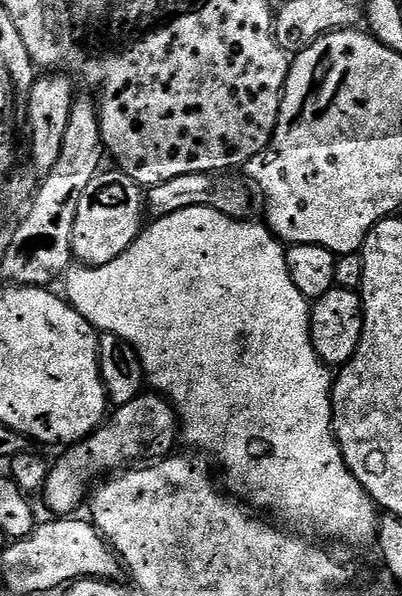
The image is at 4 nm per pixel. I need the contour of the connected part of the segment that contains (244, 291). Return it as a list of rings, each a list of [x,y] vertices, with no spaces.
[[[194,206],[186,210],[178,210],[174,214],[166,214],[160,219],[153,219],[133,244],[112,262],[107,262],[106,265],[97,268],[73,267],[63,281],[63,284],[65,283],[63,291],[66,293],[68,303],[78,310],[78,314],[82,314],[82,318],[88,320],[91,327],[101,333],[109,332],[122,338],[136,351],[144,371],[147,387],[165,397],[168,403],[176,409],[176,418],[182,429],[183,443],[185,440],[186,443],[196,447],[193,449],[199,450],[209,457],[216,456],[217,462],[224,467],[225,485],[223,484],[223,487],[233,497],[239,498],[245,505],[251,506],[253,509],[265,508],[266,511],[281,516],[285,520],[285,522],[283,521],[285,525],[291,526],[301,533],[311,534],[313,537],[333,536],[336,542],[343,542],[348,546],[373,543],[376,540],[378,509],[376,503],[370,498],[370,494],[346,466],[346,462],[342,458],[342,450],[336,441],[336,435],[332,432],[332,381],[334,376],[329,365],[320,359],[320,355],[316,353],[312,345],[310,302],[298,290],[298,286],[294,286],[294,282],[290,278],[285,245],[277,240],[263,223],[260,223],[261,225],[252,223],[251,219],[235,220],[206,206]]]

